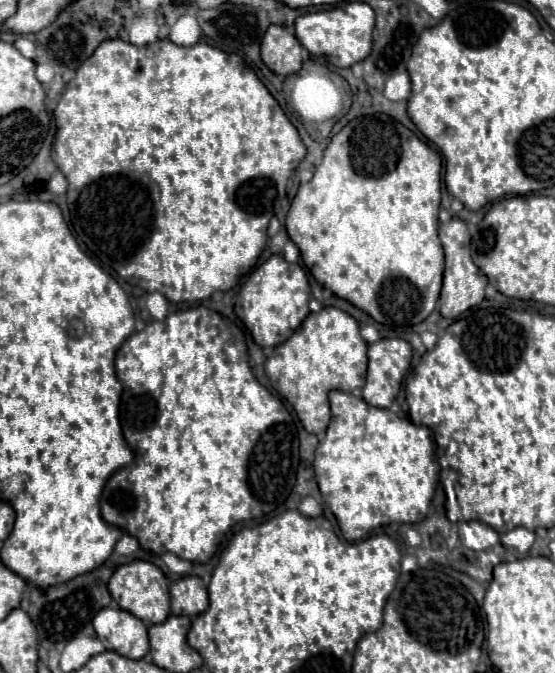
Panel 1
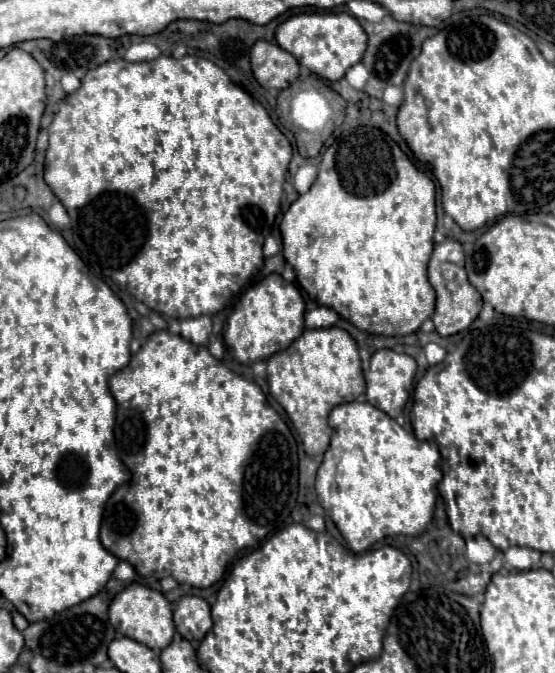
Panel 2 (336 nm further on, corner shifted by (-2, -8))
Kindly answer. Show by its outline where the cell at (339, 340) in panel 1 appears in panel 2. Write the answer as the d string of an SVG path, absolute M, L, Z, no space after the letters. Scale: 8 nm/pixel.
M338 327L306 329L288 349L268 359L268 385L272 397L284 407L298 431L304 451L310 457L320 457L332 437L328 425L330 411L340 403L356 401L366 389L358 345L348 331Z

